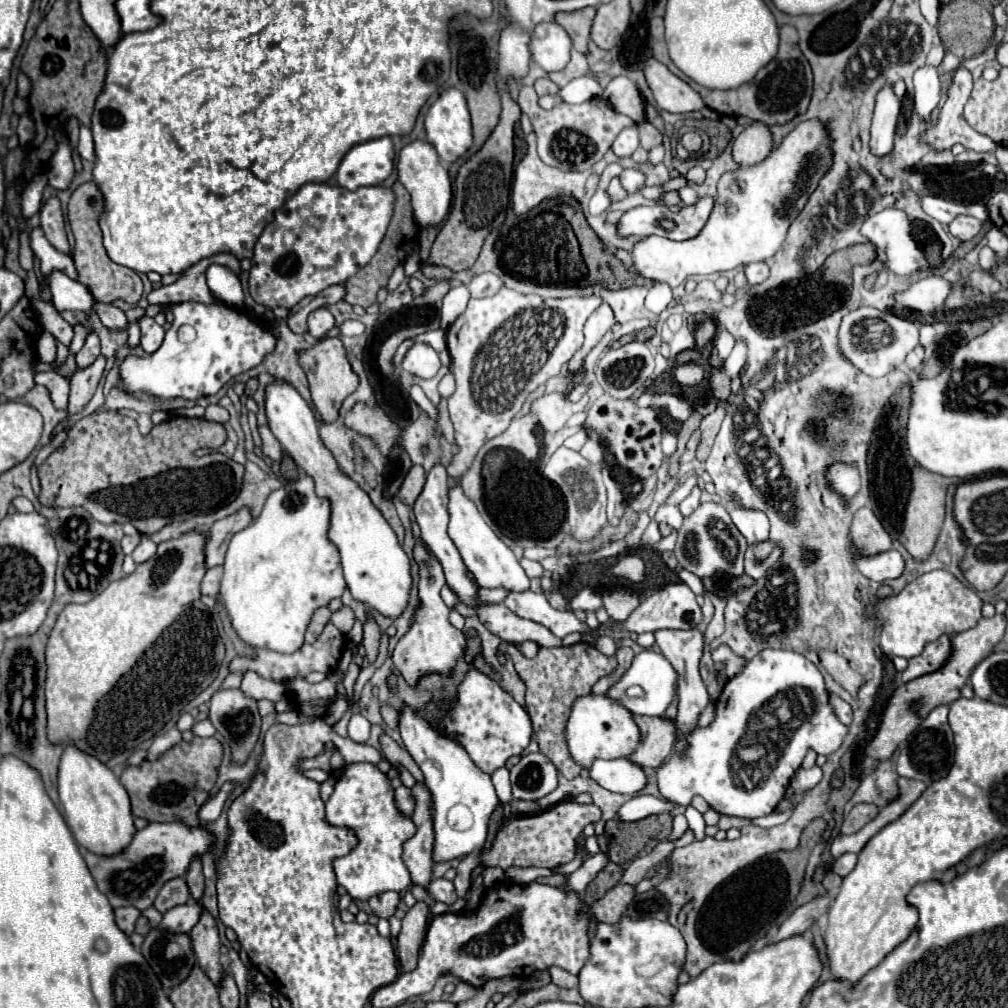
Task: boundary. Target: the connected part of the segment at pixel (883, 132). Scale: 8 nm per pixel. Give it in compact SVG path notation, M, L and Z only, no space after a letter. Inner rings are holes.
M885 84L875 96L875 114L871 126L871 150L873 154L889 154L893 150L895 124L901 110L901 100L893 92L893 84Z

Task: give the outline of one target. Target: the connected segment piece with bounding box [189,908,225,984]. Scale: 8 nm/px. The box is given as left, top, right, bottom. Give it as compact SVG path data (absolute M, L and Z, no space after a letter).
M203 908L199 922L193 926L193 930L189 932L193 950L197 954L197 962L199 966L207 972L207 976L219 984L219 980L225 974L223 968L223 958L221 958L221 942L219 942L219 934L217 934L217 924L213 920L213 916Z

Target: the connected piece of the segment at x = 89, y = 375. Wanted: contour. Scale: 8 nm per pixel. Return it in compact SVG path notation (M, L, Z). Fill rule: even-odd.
M99 356L89 368L77 370L71 378L71 394L69 394L69 406L67 406L67 416L73 416L81 412L87 402L91 400L105 368L105 358Z

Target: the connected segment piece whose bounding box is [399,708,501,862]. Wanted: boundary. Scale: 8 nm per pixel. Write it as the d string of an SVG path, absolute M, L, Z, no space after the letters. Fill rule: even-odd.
M403 708L399 716L399 732L407 752L413 756L417 766L425 776L425 784L433 798L433 824L435 824L435 862L445 862L453 858L479 852L487 838L489 818L501 804L491 776L481 772L467 752L453 740L441 736L431 728L413 708Z

